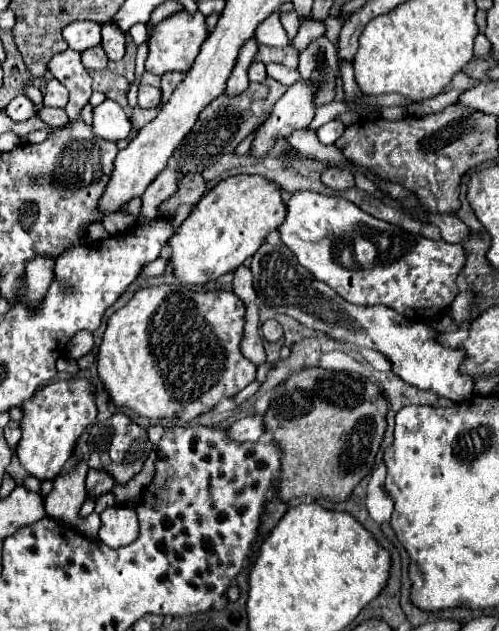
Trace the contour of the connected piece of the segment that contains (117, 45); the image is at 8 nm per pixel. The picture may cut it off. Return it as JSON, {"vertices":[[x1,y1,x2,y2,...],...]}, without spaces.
{"vertices":[[112,20,102,26,102,48,106,48,110,60,120,60,124,56,124,40,126,34]]}

